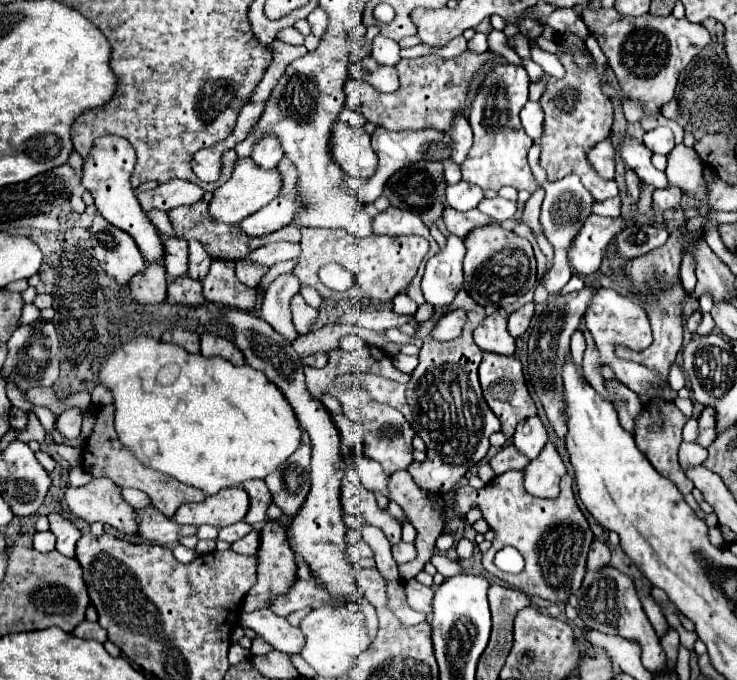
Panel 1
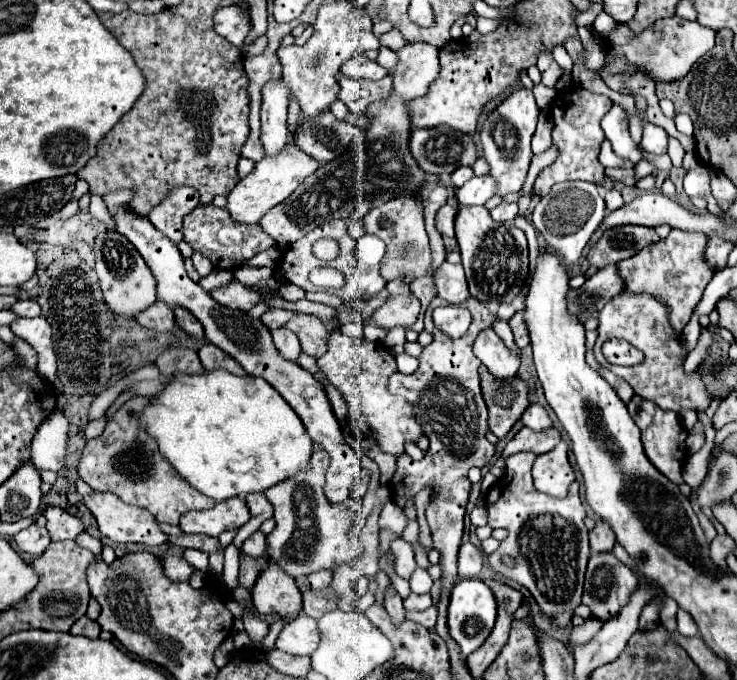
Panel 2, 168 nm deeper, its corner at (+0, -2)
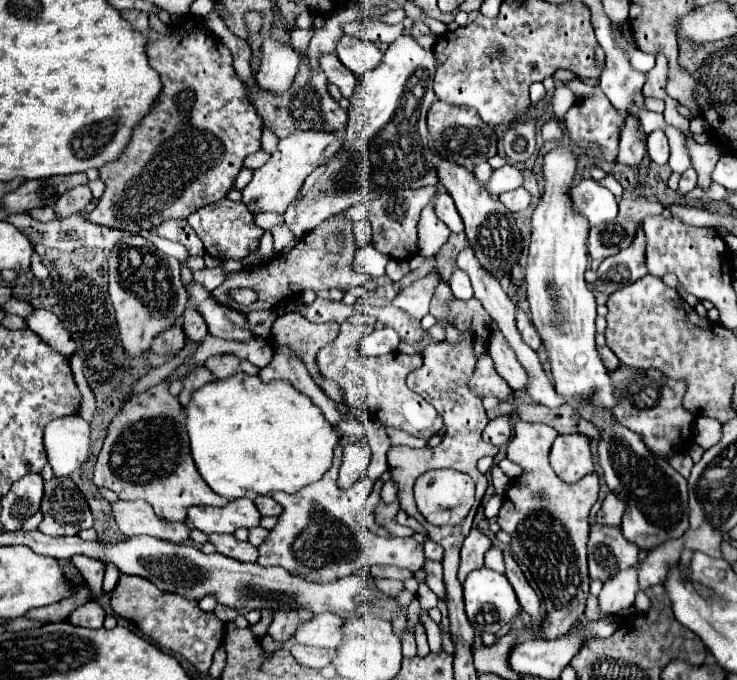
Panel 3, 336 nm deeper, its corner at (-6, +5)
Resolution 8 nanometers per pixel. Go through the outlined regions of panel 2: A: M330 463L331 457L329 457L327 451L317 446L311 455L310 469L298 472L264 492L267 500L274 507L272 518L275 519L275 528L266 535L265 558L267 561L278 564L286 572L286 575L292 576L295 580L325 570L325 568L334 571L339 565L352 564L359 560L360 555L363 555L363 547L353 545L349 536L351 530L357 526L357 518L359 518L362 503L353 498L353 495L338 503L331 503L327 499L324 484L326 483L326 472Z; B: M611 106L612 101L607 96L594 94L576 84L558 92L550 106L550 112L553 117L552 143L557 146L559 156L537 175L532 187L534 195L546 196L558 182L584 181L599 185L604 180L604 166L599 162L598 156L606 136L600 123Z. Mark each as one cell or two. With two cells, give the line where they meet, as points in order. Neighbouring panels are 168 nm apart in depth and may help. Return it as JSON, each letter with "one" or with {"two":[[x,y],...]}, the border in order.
{"A":"one","B":"one"}

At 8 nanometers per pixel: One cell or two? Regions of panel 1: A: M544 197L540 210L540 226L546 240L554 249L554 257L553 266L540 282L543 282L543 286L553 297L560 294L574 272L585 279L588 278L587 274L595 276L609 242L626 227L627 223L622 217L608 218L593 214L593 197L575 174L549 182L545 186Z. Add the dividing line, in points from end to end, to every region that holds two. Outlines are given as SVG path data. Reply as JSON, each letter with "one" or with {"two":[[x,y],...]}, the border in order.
{"A":{"two":[[592,213],[581,224],[578,232],[567,246],[567,258],[573,272]]}}

